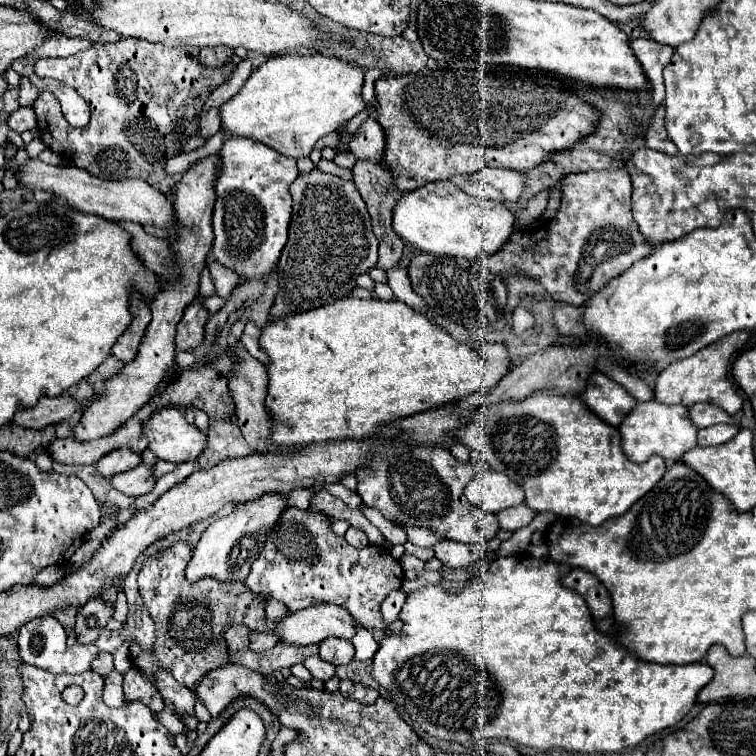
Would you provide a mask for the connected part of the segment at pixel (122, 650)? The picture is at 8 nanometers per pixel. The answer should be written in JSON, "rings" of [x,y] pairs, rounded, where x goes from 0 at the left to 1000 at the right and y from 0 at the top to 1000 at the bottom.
{"rings":[[[161,853],[151,861],[151,882],[156,890],[167,890],[172,882],[175,882],[175,874],[172,874],[172,866],[169,866],[169,856]]]}

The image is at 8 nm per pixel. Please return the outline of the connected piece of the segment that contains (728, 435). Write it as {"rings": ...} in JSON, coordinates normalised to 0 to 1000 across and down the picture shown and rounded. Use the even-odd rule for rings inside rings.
{"rings":[[[963,560],[926,567],[923,570],[923,589],[955,589],[955,586],[966,583],[976,570],[979,570],[976,562],[963,562]]]}

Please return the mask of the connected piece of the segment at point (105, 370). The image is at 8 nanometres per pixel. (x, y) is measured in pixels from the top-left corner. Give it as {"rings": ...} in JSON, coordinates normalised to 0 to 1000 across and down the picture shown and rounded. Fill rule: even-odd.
{"rings":[[[148,470],[122,493],[122,496],[116,496],[116,504],[119,507],[127,507],[127,504],[140,504],[140,501],[146,501],[148,496],[153,496],[159,488],[164,485],[164,480],[161,478],[156,478],[156,475],[151,475]]]}

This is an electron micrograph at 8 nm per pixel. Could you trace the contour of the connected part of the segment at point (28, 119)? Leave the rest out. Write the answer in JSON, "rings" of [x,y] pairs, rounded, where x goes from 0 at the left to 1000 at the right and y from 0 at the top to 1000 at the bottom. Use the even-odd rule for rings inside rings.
{"rings":[[[26,142],[21,147],[16,147],[8,157],[11,168],[19,171],[21,176],[32,176],[32,173],[40,173],[48,168],[48,152],[45,152],[45,144],[42,142]]]}

